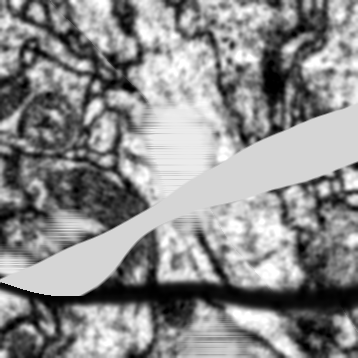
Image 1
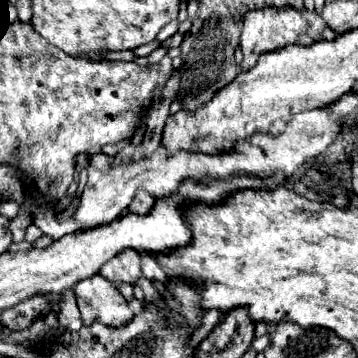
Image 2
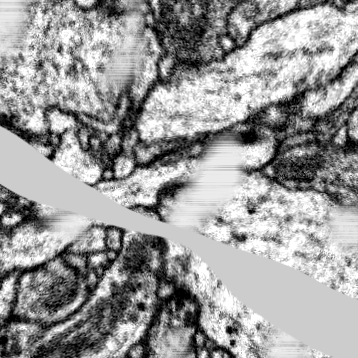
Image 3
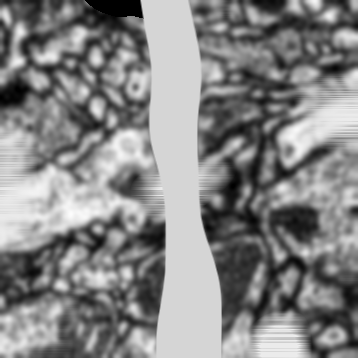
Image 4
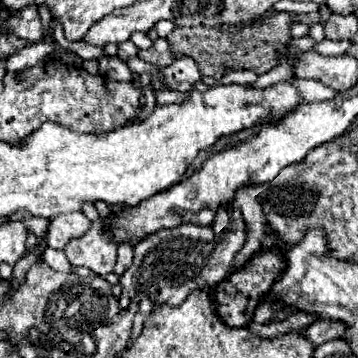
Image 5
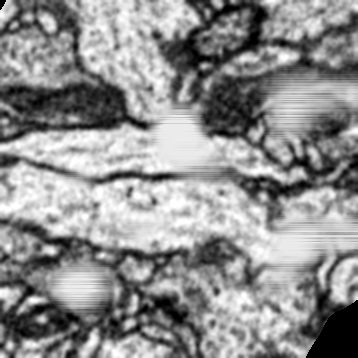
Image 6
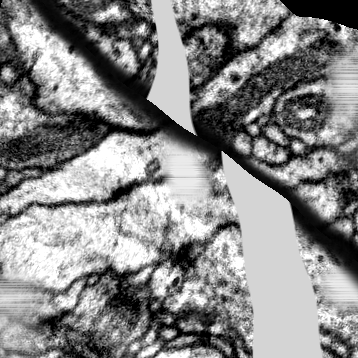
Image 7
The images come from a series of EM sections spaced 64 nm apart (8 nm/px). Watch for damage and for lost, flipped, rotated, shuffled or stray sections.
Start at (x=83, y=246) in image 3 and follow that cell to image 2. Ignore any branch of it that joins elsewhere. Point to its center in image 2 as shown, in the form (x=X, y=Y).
(x=127, y=266)

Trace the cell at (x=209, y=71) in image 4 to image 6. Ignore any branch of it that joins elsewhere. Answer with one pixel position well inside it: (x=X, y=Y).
(x=131, y=268)

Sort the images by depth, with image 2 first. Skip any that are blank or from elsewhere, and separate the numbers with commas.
2, 3, 7, 6, 1, 5, 4

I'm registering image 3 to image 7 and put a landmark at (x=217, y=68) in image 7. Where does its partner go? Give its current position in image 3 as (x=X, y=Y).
(x=159, y=317)

